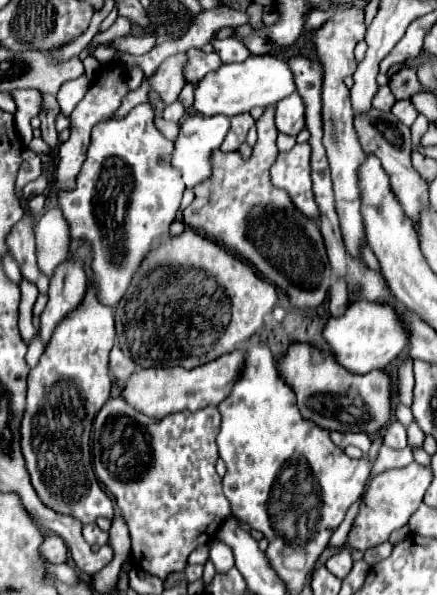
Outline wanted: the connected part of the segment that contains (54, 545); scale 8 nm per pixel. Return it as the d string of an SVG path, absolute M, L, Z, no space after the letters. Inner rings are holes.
M49 535L49 537L45 537L41 547L43 547L41 553L47 561L51 561L51 563L65 563L67 561L67 545L63 543L61 537Z

